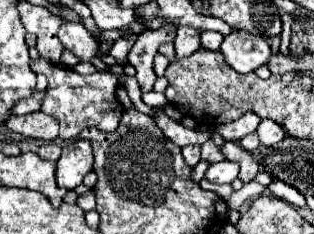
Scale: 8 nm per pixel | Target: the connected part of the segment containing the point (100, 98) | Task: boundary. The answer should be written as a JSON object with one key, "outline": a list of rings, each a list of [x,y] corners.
{"outline":[[[39,57],[31,61],[33,73],[43,73],[49,81],[45,89],[45,99],[41,101],[41,111],[55,117],[61,125],[61,139],[75,139],[83,129],[97,127],[105,133],[111,133],[117,129],[121,115],[123,115],[123,105],[115,97],[117,89],[117,79],[113,73],[93,73],[93,75],[79,75],[71,67],[59,65],[59,63],[49,63],[47,59]]]}

